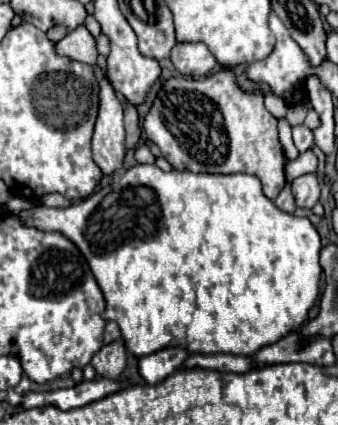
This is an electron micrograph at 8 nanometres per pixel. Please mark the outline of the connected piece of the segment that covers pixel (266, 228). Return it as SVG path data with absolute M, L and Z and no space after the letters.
M137 164L137 166L129 168L121 178L115 178L115 180L111 182L111 190L97 190L97 192L93 192L87 200L77 202L77 204L71 204L69 208L63 208L63 210L61 210L61 208L35 206L35 208L31 208L31 210L19 212L17 216L23 218L23 222L27 222L27 226L35 226L35 228L39 228L39 230L57 230L57 232L65 234L71 242L77 244L77 248L79 248L79 250L83 252L83 256L87 258L87 262L89 262L89 266L91 266L91 272L93 272L93 276L95 276L95 280L97 280L97 284L99 284L99 288L101 288L101 292L103 292L103 296L105 296L107 308L105 308L105 312L103 312L103 318L105 318L105 320L115 320L115 322L119 324L121 334L123 334L123 340L125 340L125 346L127 346L127 350L129 350L131 354L135 354L135 356L147 356L147 354L153 354L153 352L157 352L157 350L161 350L161 348L167 348L167 346L181 346L181 348L185 348L189 354L217 354L217 352L225 352L225 354L245 354L245 356L249 356L249 354L259 352L263 346L275 344L279 338L283 338L283 336L287 336L289 332L297 330L297 328L307 320L309 310L313 308L313 304L315 304L317 298L319 298L319 280L321 280L319 250L321 250L321 238L319 238L317 230L313 228L313 224L311 224L307 218L299 218L299 216L293 216L293 214L287 214L287 212L279 210L279 208L263 194L261 182L259 182L255 176L249 176L249 174L227 174L227 176L223 176L223 174L193 174L193 172L189 172L189 170L163 172L163 170L159 170L155 164L151 164L151 166L149 166L149 164Z

